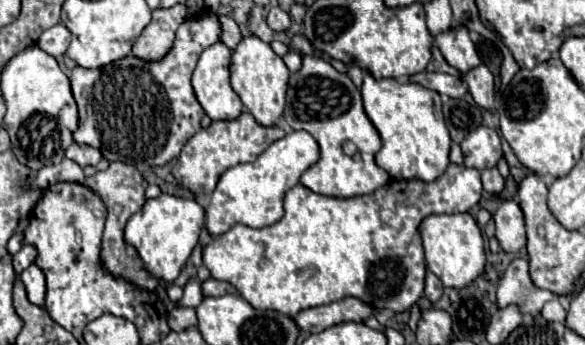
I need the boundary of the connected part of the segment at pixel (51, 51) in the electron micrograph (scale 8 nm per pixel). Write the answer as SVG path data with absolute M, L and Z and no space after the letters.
M62 23L46 29L38 39L38 47L56 59L66 53L68 43L70 43L70 31Z

